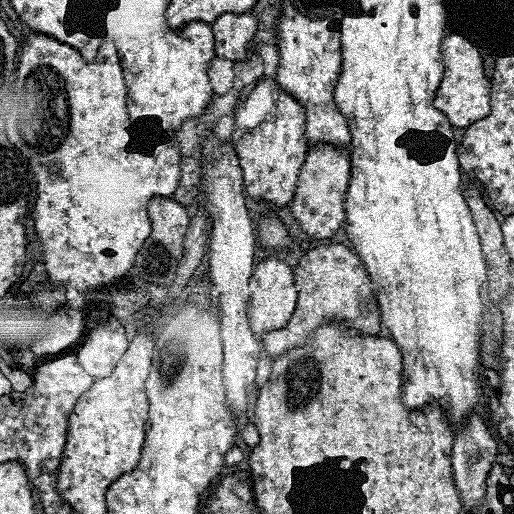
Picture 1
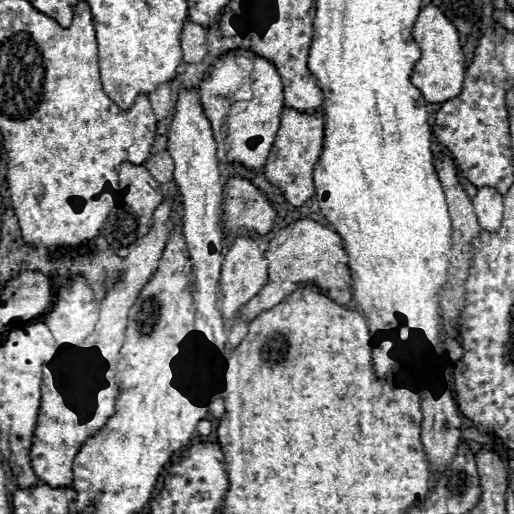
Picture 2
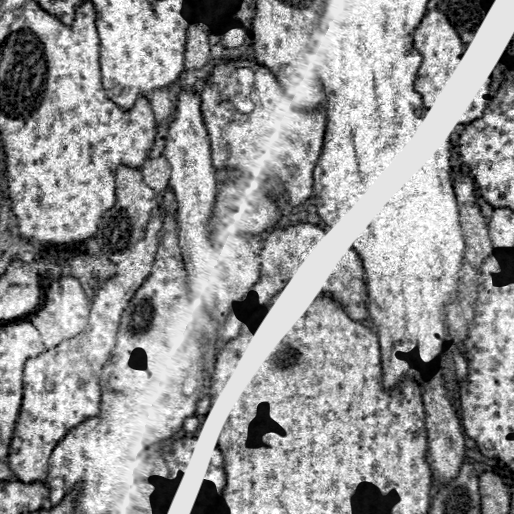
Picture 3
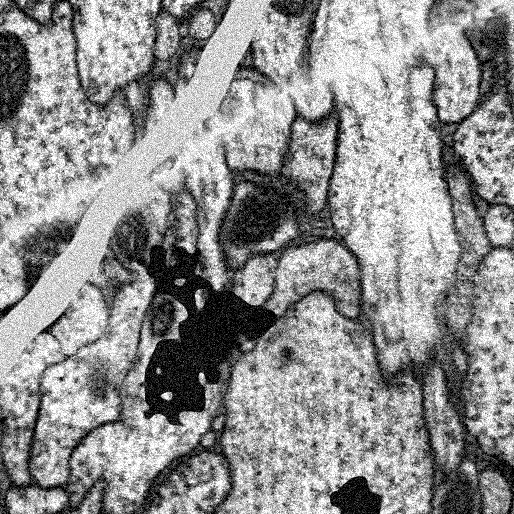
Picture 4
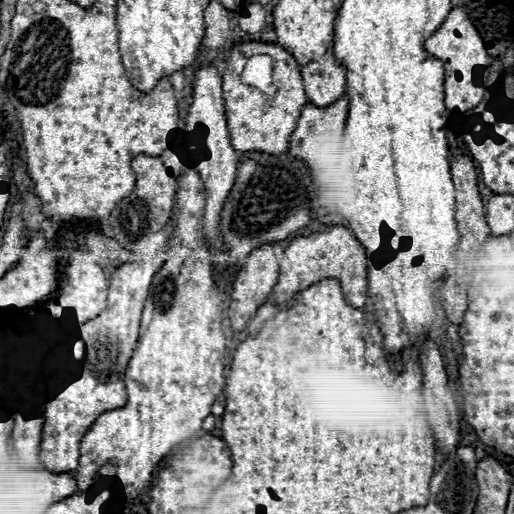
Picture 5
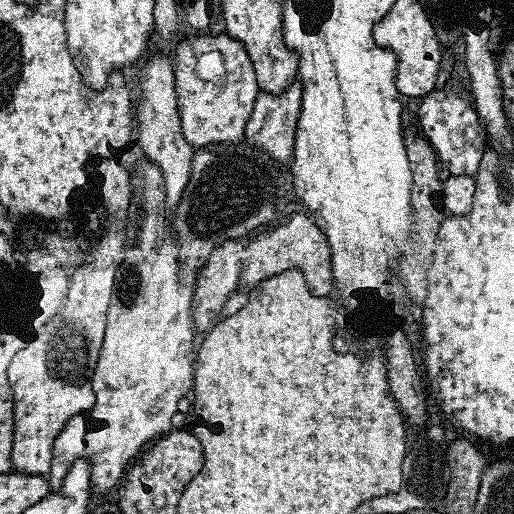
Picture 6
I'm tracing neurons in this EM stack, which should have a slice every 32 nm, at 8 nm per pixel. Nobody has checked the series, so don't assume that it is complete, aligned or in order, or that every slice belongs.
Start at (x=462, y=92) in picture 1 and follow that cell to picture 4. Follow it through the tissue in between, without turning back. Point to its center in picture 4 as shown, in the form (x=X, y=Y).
(x=456, y=94)

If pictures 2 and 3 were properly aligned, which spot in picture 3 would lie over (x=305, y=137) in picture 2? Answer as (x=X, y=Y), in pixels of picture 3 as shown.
(x=306, y=138)

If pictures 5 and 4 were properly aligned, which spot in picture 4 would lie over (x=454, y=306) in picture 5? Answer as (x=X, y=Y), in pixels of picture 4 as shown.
(x=455, y=318)

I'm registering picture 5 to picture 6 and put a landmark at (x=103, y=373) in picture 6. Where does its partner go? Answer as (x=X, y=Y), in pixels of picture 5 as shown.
(x=136, y=373)

